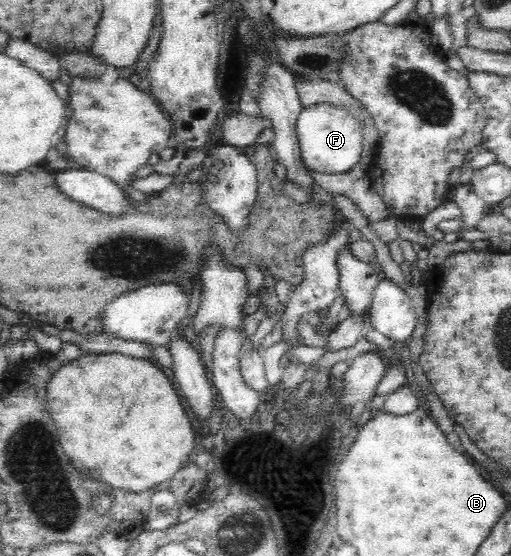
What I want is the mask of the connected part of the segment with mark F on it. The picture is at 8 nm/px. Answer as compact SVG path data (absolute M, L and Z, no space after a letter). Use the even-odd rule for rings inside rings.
M328 103L304 108L297 123L298 143L304 163L316 173L341 175L358 166L363 135L356 119L344 109Z

